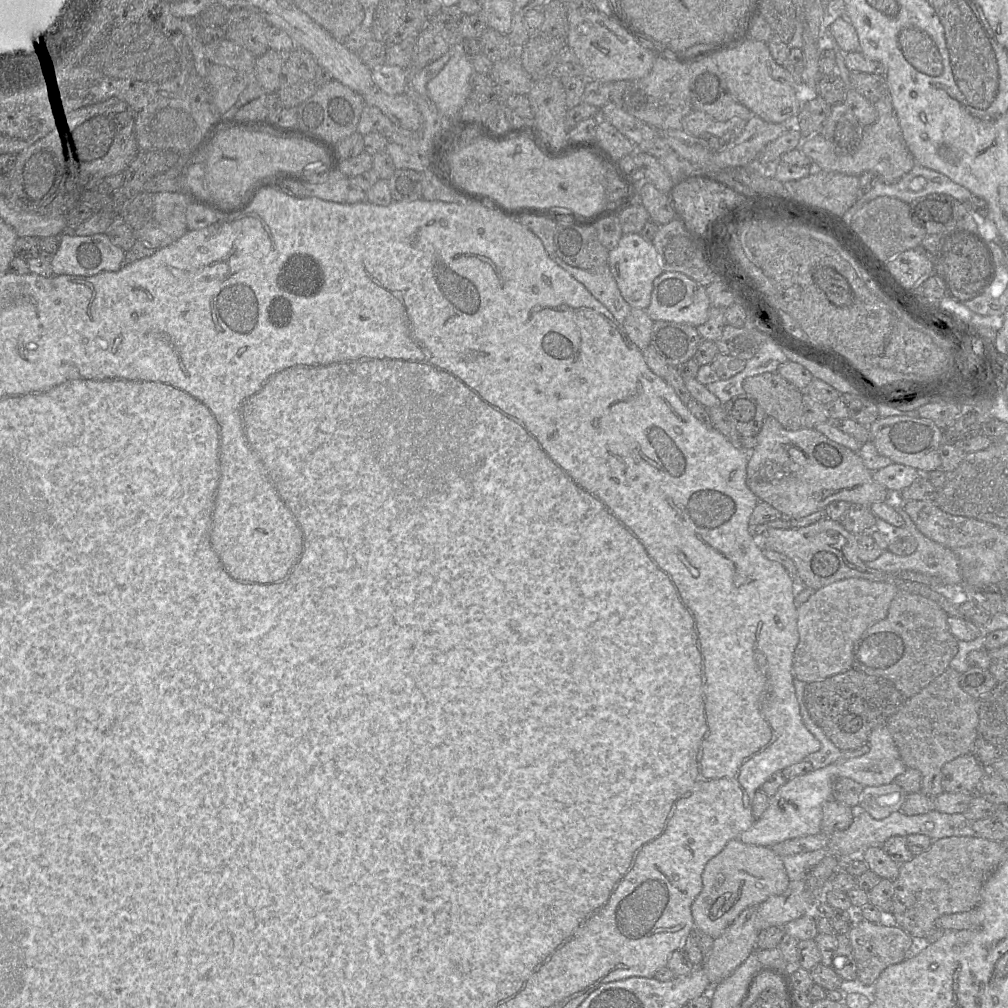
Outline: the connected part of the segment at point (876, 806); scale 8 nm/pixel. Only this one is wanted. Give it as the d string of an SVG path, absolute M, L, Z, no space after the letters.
M896 783L863 788L858 809L868 812L875 819L884 819L900 811L907 793Z

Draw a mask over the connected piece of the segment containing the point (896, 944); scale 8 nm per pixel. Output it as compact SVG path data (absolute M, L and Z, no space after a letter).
M856 914L856 920L847 935L857 967L857 981L866 987L873 987L887 967L904 961L916 950L915 940L887 918L883 923L873 923L857 917Z

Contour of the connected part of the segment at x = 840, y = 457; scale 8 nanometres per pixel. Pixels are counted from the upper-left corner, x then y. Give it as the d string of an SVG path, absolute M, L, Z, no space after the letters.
M766 416L757 444L748 455L746 483L758 502L764 502L789 519L802 518L832 502L870 506L890 500L890 492L877 483L858 452L838 444L814 428L785 429Z

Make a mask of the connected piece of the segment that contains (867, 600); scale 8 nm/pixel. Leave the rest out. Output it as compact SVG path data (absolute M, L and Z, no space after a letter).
M863 578L839 580L816 590L797 608L799 642L793 655L794 678L809 684L851 669L851 652L854 642L869 627L886 617L890 603L897 592L898 588L892 581L873 582Z

